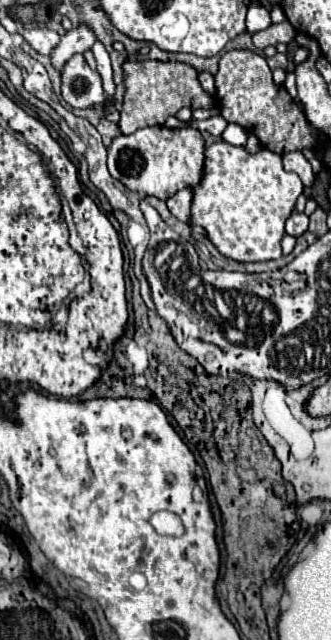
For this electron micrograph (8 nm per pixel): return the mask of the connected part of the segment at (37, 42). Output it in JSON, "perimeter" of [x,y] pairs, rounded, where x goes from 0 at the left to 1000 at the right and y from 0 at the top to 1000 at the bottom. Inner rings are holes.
{"perimeter":[[[109,44],[109,47],[66,47],[73,63],[127,88],[151,88],[169,69],[181,66],[175,50],[145,47],[145,44]]]}

